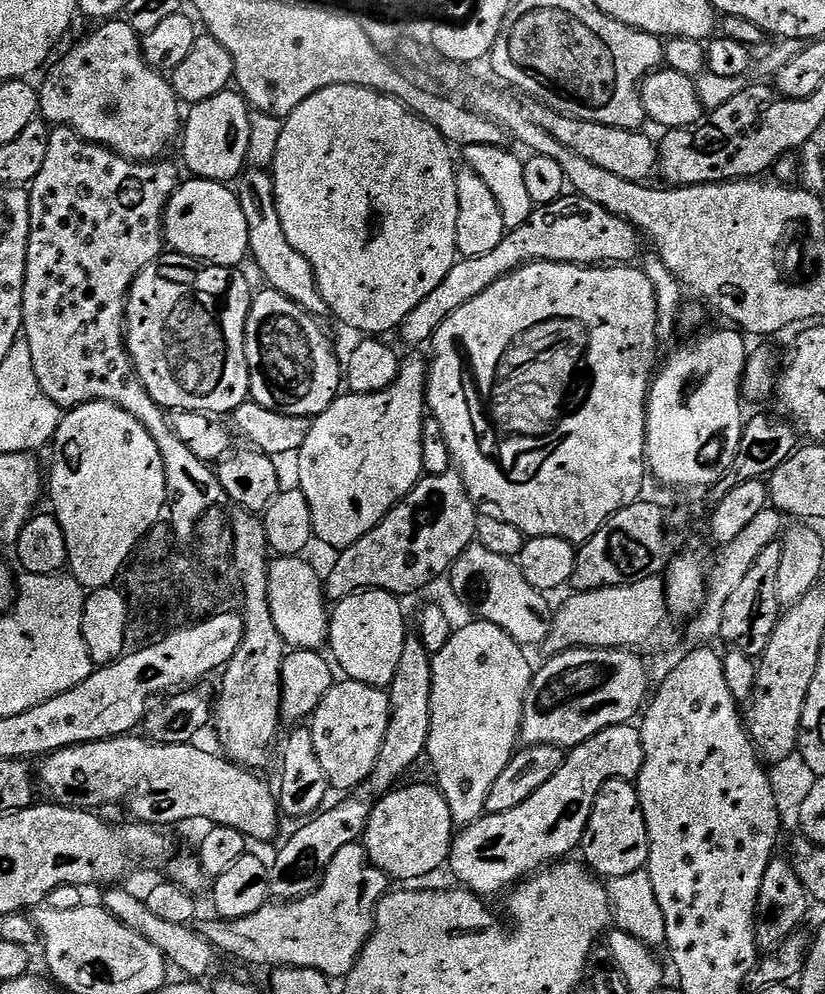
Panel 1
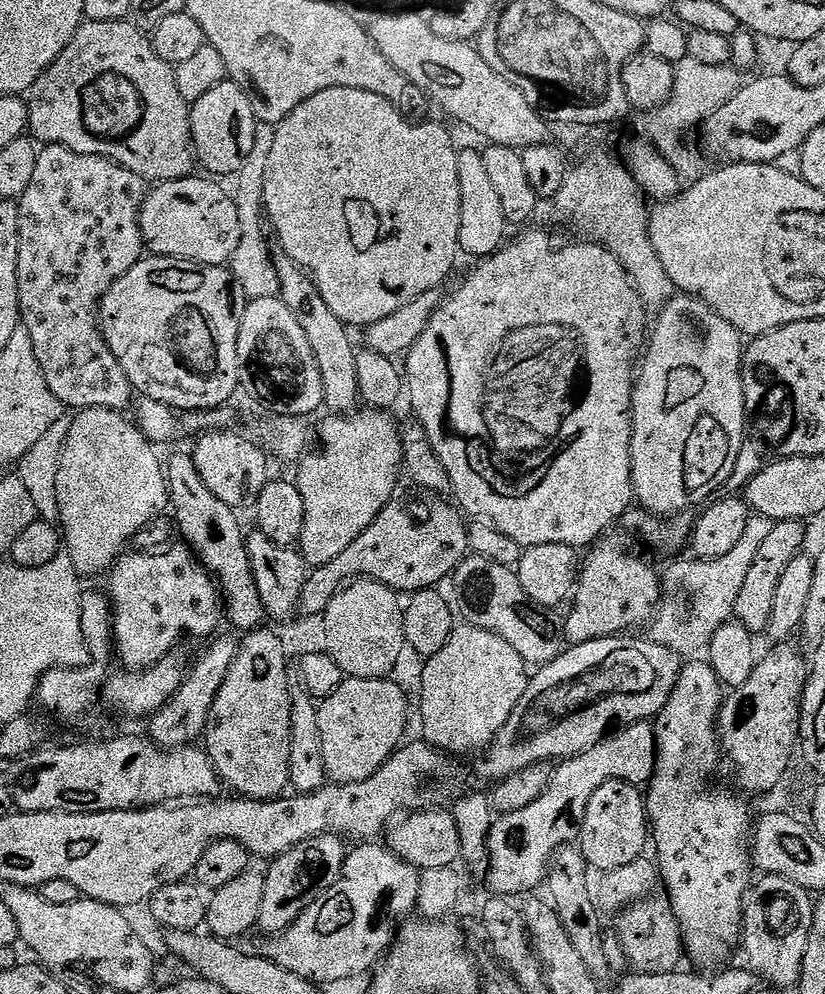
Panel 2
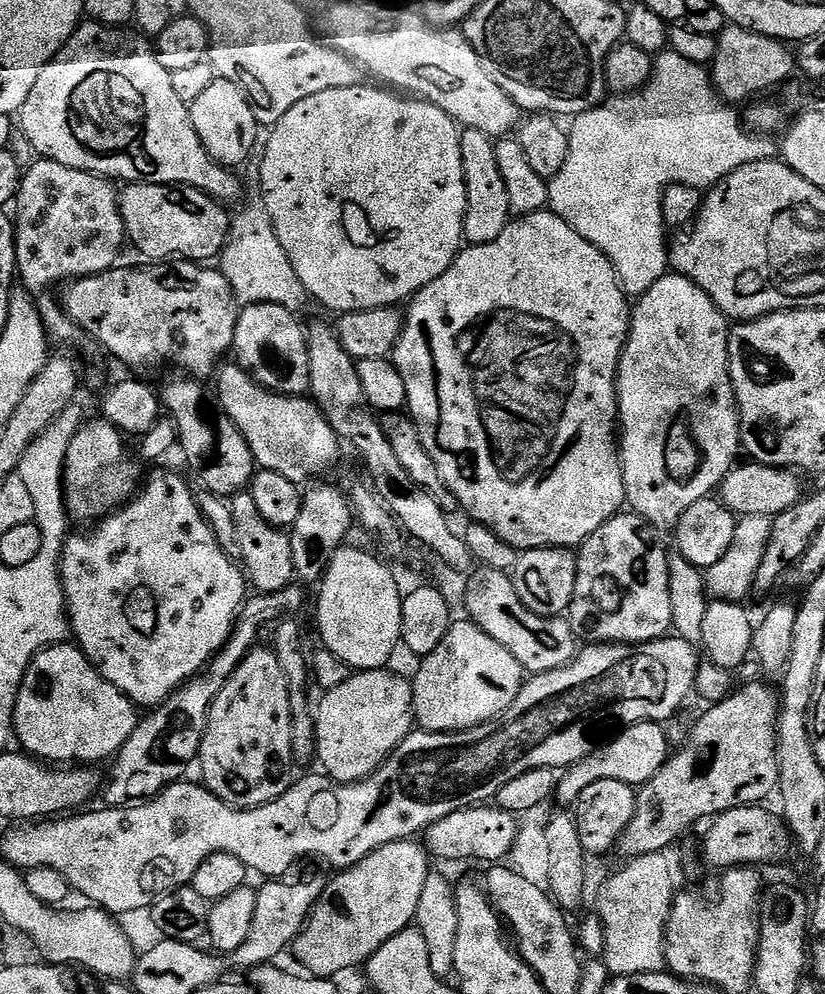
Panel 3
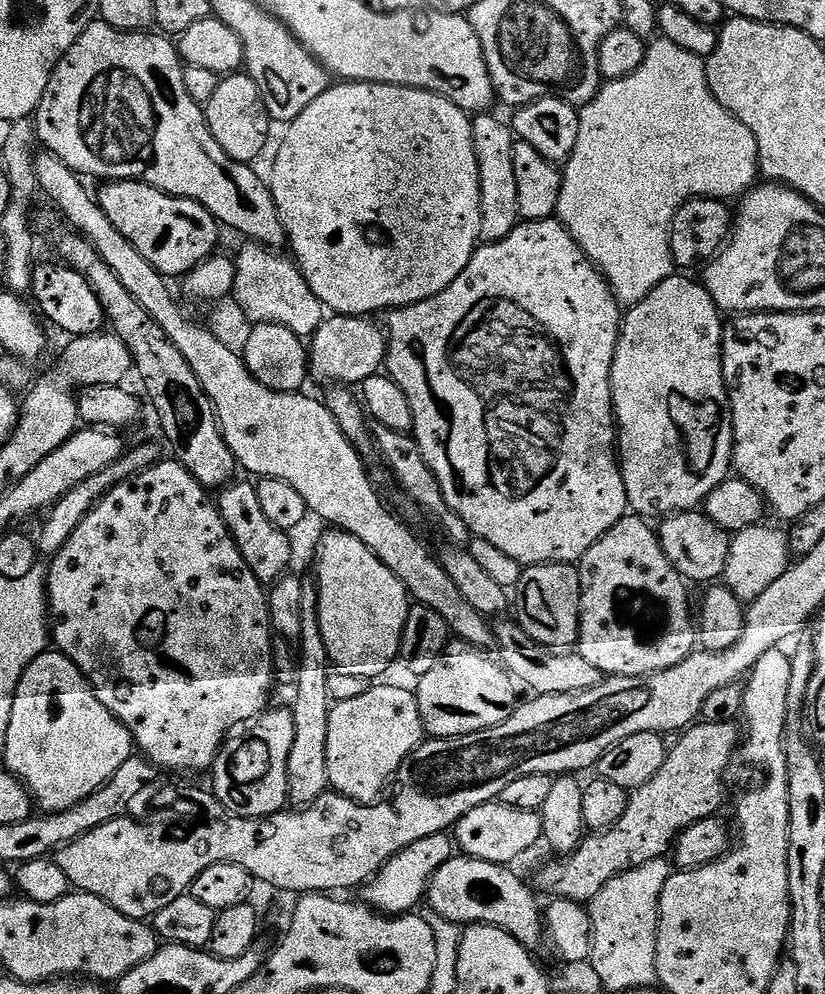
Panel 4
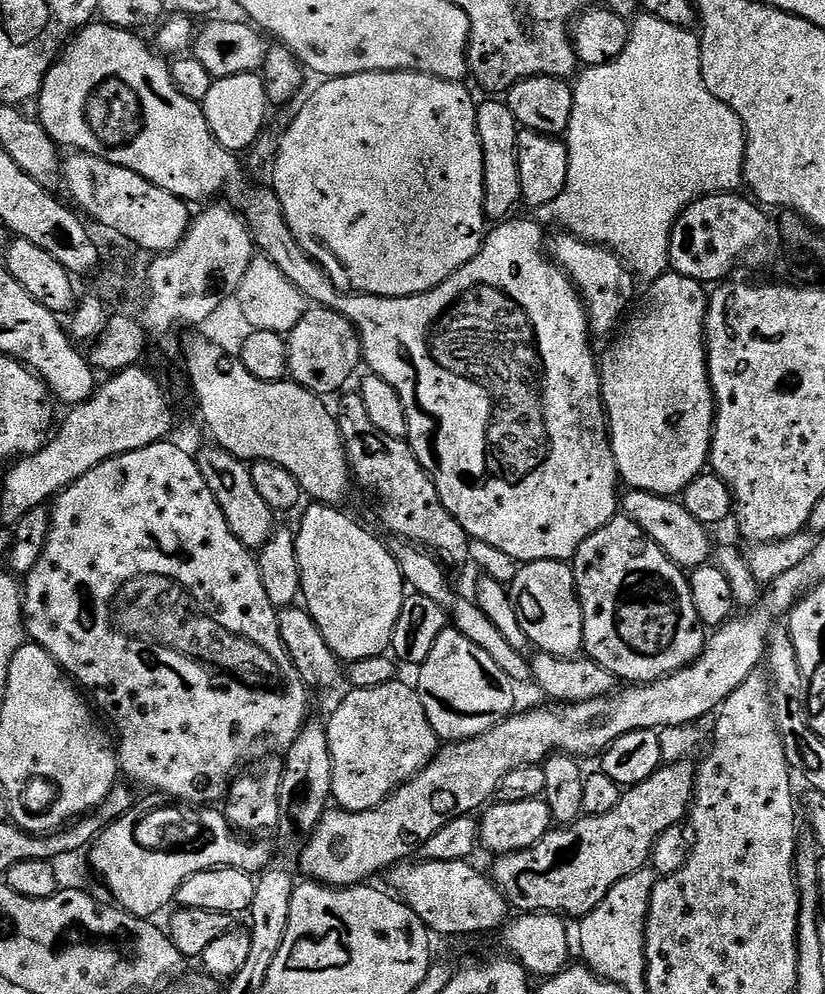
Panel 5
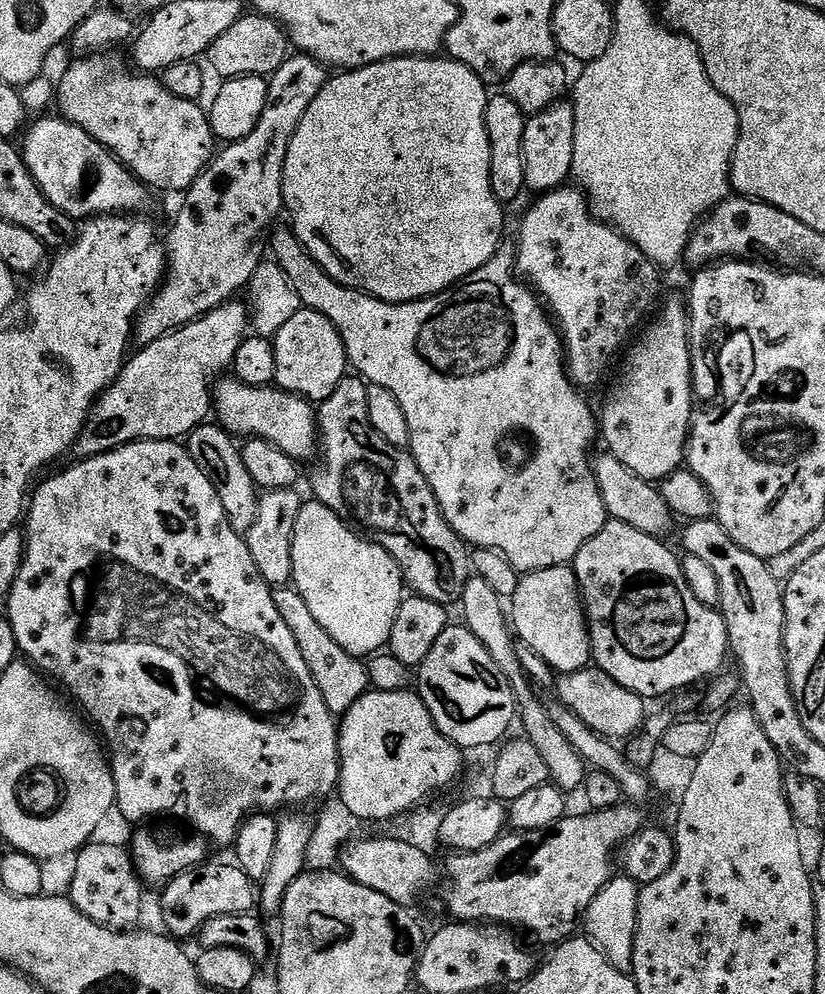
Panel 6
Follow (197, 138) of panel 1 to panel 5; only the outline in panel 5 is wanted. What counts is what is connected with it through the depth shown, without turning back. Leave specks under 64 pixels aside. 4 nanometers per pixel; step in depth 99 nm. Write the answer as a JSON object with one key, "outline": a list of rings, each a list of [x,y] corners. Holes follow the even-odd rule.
{"outline":[[[247,72],[213,79],[210,94],[206,94],[202,107],[216,141],[227,152],[241,154],[259,138],[260,131],[264,128],[264,119],[268,116],[268,108],[270,109],[263,75]]]}

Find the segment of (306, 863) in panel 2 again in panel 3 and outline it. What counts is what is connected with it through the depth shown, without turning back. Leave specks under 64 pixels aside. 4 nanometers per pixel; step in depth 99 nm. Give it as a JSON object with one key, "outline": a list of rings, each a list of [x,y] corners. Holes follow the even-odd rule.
{"outline":[[[304,876],[301,880],[293,878],[272,878],[258,888],[254,923],[250,926],[250,938],[242,942],[237,952],[231,953],[230,960],[236,968],[251,970],[271,965],[284,951],[295,945],[297,936],[304,930],[304,925],[312,909],[320,903],[326,892],[324,880],[320,876]]]}

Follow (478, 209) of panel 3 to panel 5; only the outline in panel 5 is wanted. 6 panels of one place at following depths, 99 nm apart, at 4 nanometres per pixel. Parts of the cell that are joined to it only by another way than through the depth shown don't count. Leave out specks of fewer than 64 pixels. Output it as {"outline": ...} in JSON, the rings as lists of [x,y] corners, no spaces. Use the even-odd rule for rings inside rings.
{"outline":[[[488,98],[476,110],[478,138],[484,159],[484,214],[489,221],[500,222],[511,217],[516,204],[521,203],[520,183],[518,182],[518,138],[521,127],[507,103],[500,104],[496,98]]]}

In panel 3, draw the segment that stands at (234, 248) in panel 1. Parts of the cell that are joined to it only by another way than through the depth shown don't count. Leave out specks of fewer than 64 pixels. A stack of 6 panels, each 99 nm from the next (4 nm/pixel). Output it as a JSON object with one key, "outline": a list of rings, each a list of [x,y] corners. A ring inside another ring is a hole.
{"outline":[[[132,182],[123,189],[120,213],[124,218],[127,239],[145,256],[148,262],[172,262],[179,258],[184,262],[212,262],[224,251],[230,231],[230,212],[221,201],[197,188],[185,188],[175,184],[150,184]]]}

